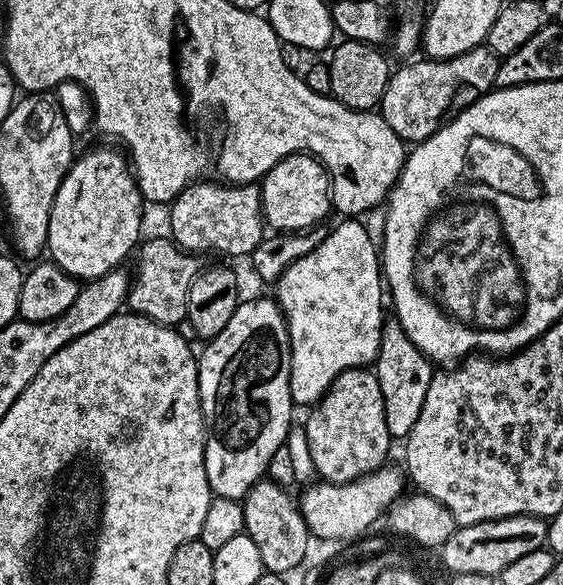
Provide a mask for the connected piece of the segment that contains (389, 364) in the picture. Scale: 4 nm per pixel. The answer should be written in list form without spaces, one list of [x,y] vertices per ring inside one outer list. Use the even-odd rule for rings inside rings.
[[[387,321],[383,325],[379,357],[373,364],[373,370],[381,385],[381,397],[385,401],[385,425],[389,425],[391,438],[395,441],[406,440],[421,413],[421,405],[425,405],[433,364],[421,353],[421,349],[417,349],[417,345],[413,345],[413,341],[409,341],[399,322]]]

